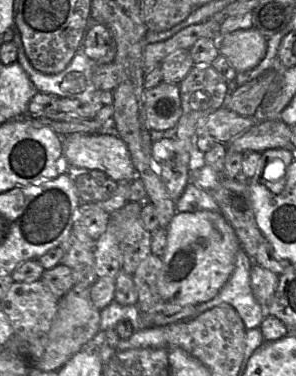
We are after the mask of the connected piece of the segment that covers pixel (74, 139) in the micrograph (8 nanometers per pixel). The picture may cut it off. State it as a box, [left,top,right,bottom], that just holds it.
[63,133,137,182]

